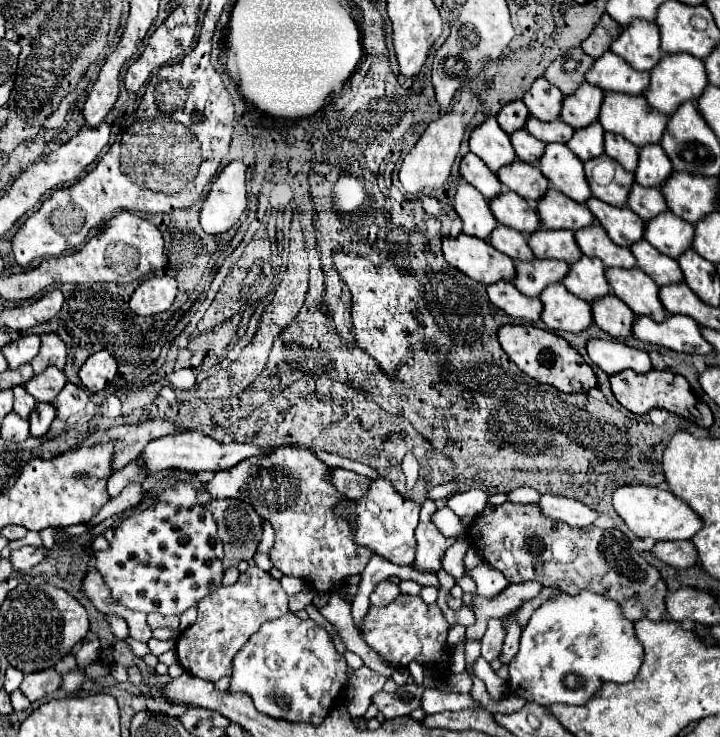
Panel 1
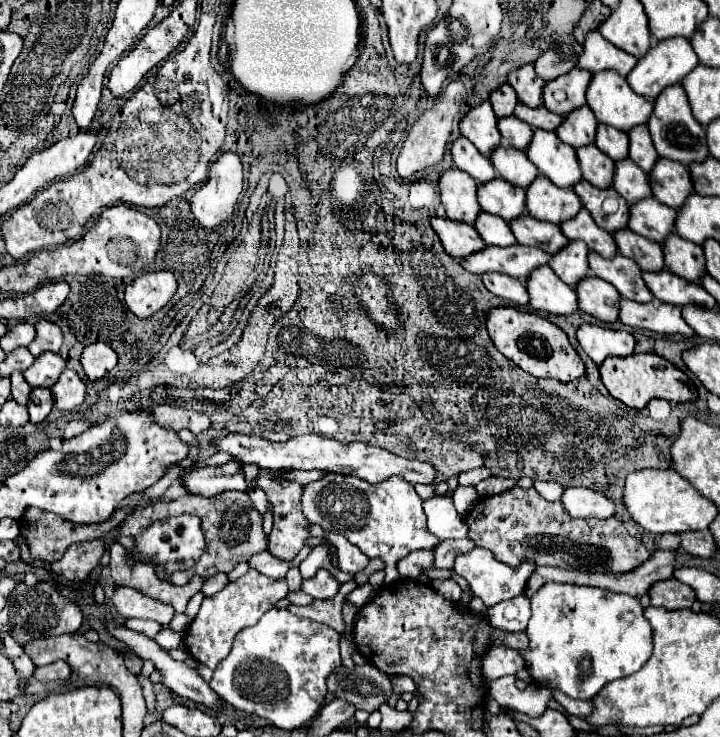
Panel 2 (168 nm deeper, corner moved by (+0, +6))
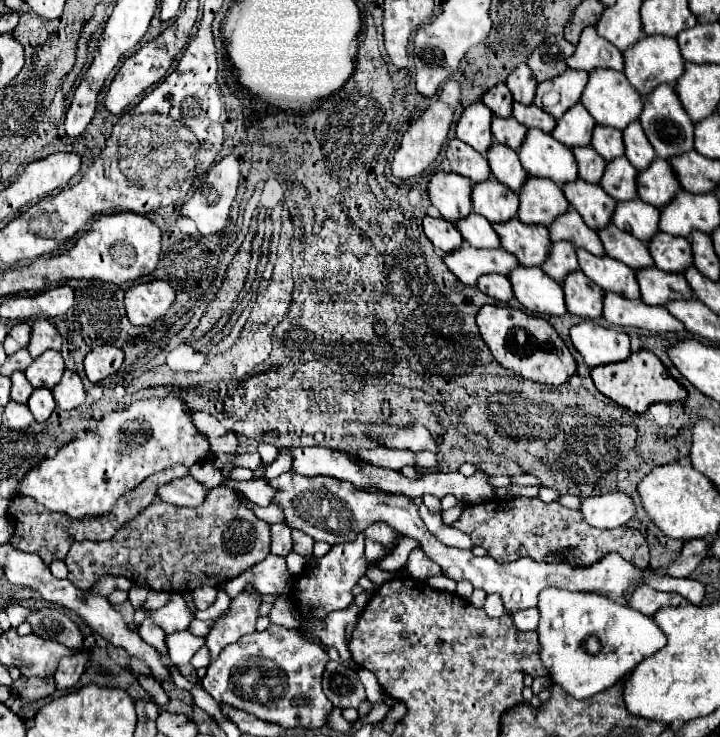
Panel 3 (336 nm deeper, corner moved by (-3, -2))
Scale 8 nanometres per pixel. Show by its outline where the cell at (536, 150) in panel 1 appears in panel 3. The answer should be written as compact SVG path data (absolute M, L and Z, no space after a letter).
M498 116L492 118L492 136L494 136L494 140L500 142L500 144L510 146L512 150L518 150L522 146L522 142L526 138L526 132L528 132L528 128L522 126L520 122L514 122L512 116L506 118L506 120L498 118Z

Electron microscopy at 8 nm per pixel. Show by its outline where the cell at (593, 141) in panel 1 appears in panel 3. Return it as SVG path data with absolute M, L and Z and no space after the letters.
M576 102L566 114L556 122L556 128L550 132L558 142L574 148L574 146L588 146L592 140L594 118L584 110L580 102Z

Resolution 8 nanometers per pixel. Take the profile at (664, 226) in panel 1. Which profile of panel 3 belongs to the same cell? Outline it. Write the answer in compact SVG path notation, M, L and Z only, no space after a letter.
M634 198L630 202L616 202L612 224L642 242L648 242L658 232L658 218L658 208Z

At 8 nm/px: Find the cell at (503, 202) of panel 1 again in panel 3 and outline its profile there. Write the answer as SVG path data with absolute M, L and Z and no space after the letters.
M490 178L472 186L472 210L488 222L506 222L518 212L518 194Z

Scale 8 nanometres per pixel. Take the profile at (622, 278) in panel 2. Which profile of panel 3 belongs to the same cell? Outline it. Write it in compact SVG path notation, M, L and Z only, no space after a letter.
M576 248L580 270L602 290L622 294L624 298L640 298L636 274L624 262L612 260L608 256L594 256L582 248Z

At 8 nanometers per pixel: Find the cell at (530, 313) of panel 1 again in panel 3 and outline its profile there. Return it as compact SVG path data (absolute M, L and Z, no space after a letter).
M488 274L488 276L482 276L478 278L476 282L478 290L482 290L484 294L488 294L490 298L498 300L498 302L510 302L514 298L512 294L512 284L508 282L506 276L502 274Z

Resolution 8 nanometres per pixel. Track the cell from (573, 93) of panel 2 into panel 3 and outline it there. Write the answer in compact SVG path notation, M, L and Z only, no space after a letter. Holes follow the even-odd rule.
M568 68L566 74L560 74L558 78L550 78L546 82L538 84L534 104L538 108L546 110L548 114L552 114L554 118L560 118L570 106L574 106L580 100L586 82L588 82L588 74L586 72L582 72L582 70L570 70ZM548 92L556 92L558 94L558 102L552 104L552 106L544 106L544 102L542 102L542 98Z

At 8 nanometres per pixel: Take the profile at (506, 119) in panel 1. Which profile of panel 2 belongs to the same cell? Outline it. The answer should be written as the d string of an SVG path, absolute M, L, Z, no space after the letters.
M503 84L501 88L497 88L493 94L491 94L491 104L493 104L493 110L499 118L507 118L513 114L515 106L517 106L517 98L515 98L515 90L511 90L509 84Z

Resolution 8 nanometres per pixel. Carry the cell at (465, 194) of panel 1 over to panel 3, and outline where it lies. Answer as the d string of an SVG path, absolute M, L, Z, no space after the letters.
M436 172L430 176L426 188L428 200L440 214L456 224L472 212L472 182L454 172Z

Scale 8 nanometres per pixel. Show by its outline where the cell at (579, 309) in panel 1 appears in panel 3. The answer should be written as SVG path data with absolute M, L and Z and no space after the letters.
M516 266L508 280L512 282L514 298L530 312L542 312L542 314L566 314L564 304L564 292L562 286L546 276L540 268L526 268Z

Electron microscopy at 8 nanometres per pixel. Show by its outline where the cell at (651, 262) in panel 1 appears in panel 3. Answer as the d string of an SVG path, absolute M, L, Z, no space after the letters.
M606 224L602 230L598 230L598 238L602 240L606 256L624 262L632 270L654 266L648 246L624 230L618 230L614 224Z

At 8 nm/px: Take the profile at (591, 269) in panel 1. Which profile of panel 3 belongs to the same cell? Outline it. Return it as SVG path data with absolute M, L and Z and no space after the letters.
M552 242L550 258L546 258L546 262L542 264L542 270L556 282L562 282L566 274L578 270L576 248L570 242Z

